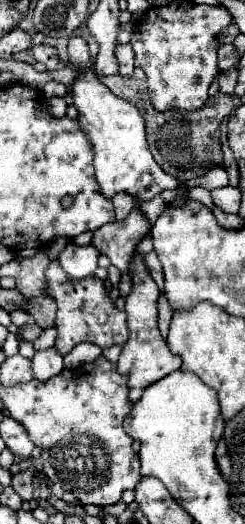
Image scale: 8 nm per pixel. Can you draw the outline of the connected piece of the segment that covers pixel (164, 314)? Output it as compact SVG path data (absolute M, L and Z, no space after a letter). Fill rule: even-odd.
M165 295L159 297L159 329L161 329L161 337L167 339L167 331L169 331L169 323L171 323L171 307L165 299Z

